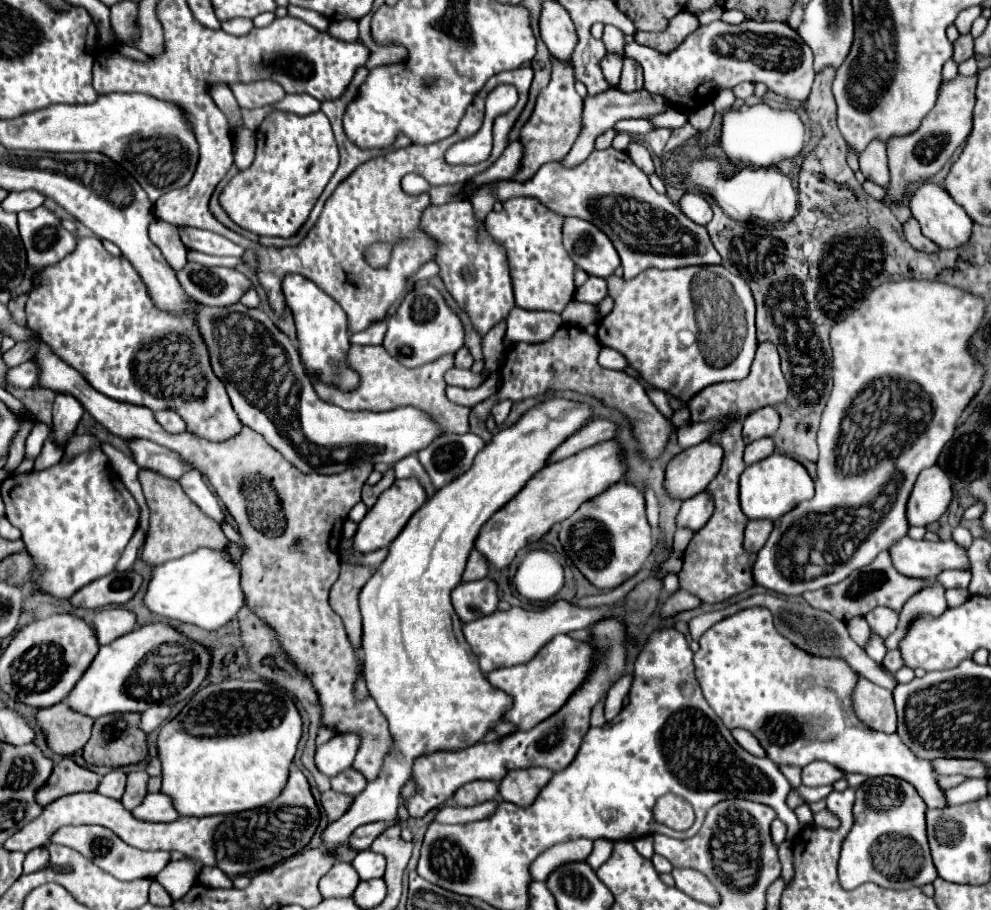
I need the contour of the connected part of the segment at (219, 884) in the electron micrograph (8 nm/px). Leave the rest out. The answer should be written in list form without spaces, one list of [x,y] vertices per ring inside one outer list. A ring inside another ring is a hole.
[[[203,867],[198,882],[210,888],[231,888],[232,880],[226,876],[218,867]]]

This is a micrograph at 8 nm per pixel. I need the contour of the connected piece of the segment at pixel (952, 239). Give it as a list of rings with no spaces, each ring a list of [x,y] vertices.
[[[932,182],[920,184],[920,188],[912,194],[910,210],[912,210],[912,216],[918,220],[924,236],[930,238],[940,248],[960,248],[972,236],[972,220],[970,220],[970,216],[964,212],[964,208],[960,208],[952,200],[952,196],[948,196],[944,186],[940,186],[940,184],[932,184]]]

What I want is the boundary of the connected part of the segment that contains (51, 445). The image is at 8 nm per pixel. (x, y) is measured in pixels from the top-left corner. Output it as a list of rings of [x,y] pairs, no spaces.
[[[48,436],[46,442],[44,442],[44,446],[42,446],[40,456],[36,458],[34,468],[38,468],[38,470],[42,470],[42,468],[50,468],[50,466],[54,466],[62,456],[64,456],[64,446],[62,446],[62,448],[56,446],[56,442],[52,440],[52,436]]]

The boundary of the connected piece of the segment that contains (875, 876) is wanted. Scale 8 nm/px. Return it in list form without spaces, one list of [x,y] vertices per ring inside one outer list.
[[[882,776],[868,778],[856,790],[854,826],[842,846],[838,878],[846,890],[864,882],[874,882],[892,890],[906,890],[930,884],[938,878],[926,840],[926,804],[912,784]]]

